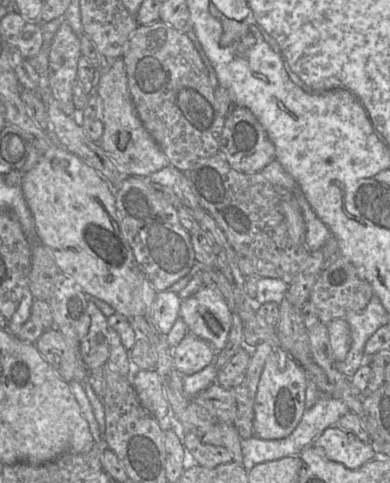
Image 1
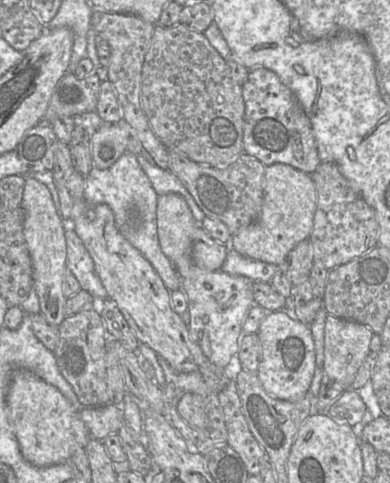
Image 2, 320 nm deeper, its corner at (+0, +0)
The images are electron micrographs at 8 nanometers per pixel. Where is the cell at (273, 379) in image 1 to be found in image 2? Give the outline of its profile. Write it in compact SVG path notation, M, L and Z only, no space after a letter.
M281 311L268 312L257 332L261 361L257 376L267 394L276 399L296 402L305 397L314 376L315 348L309 325L291 319Z

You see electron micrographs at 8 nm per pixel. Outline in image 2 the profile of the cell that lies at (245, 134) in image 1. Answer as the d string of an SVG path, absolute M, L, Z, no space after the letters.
M267 68L249 69L242 85L242 95L245 103L244 153L257 158L265 166L283 163L309 175L313 174L321 160L311 122L280 77Z

